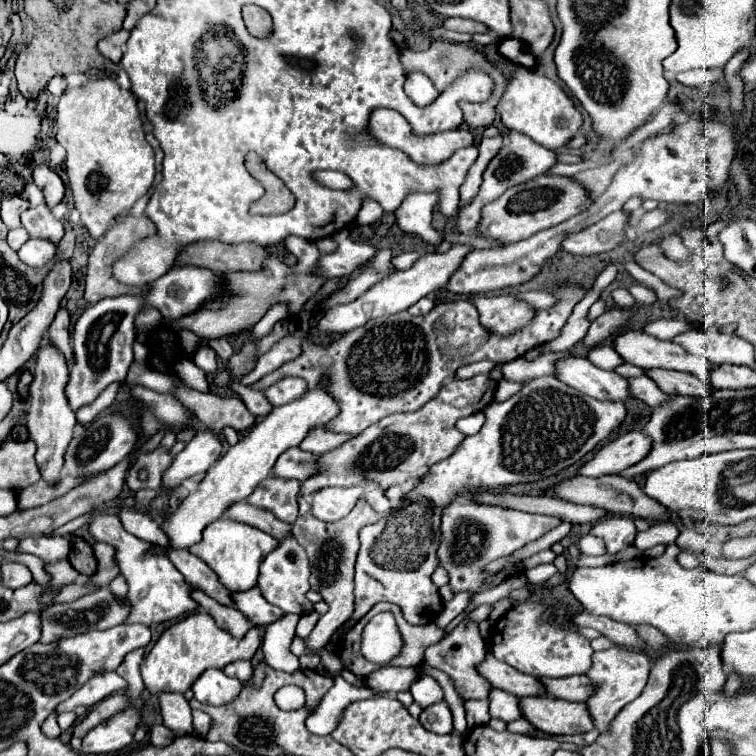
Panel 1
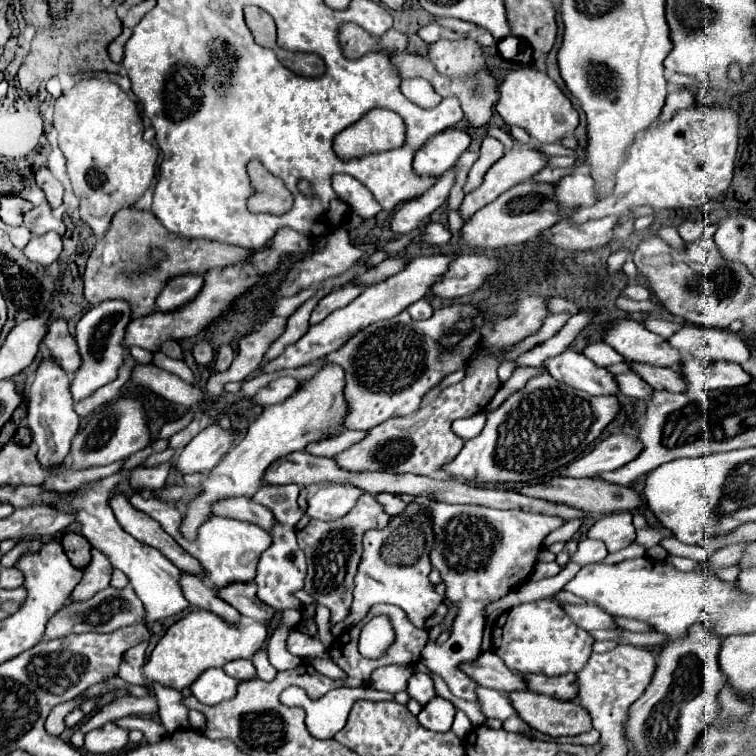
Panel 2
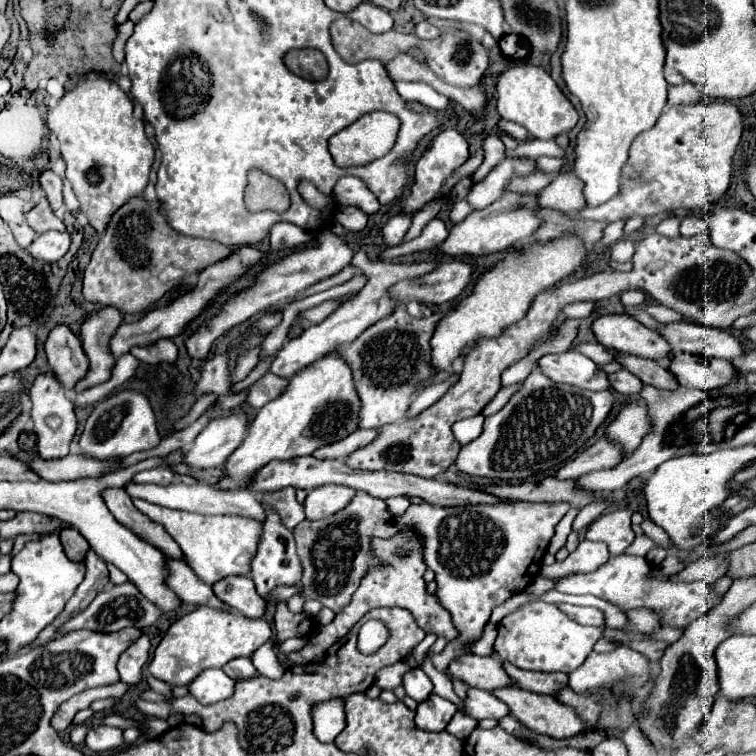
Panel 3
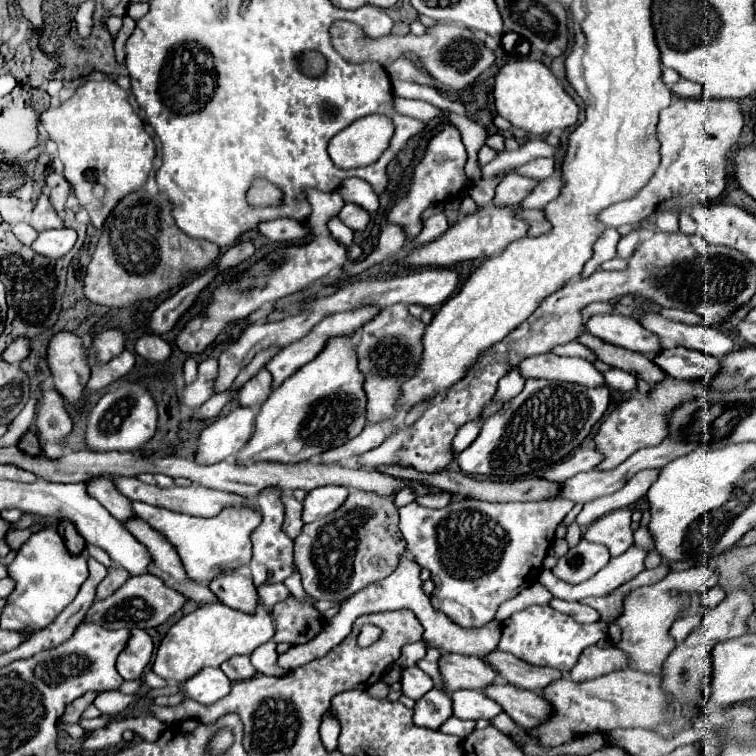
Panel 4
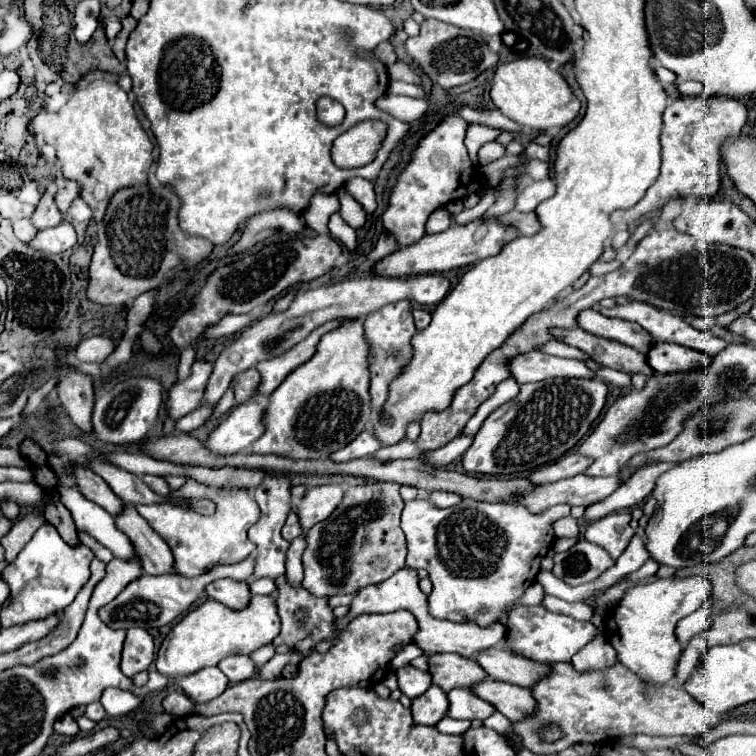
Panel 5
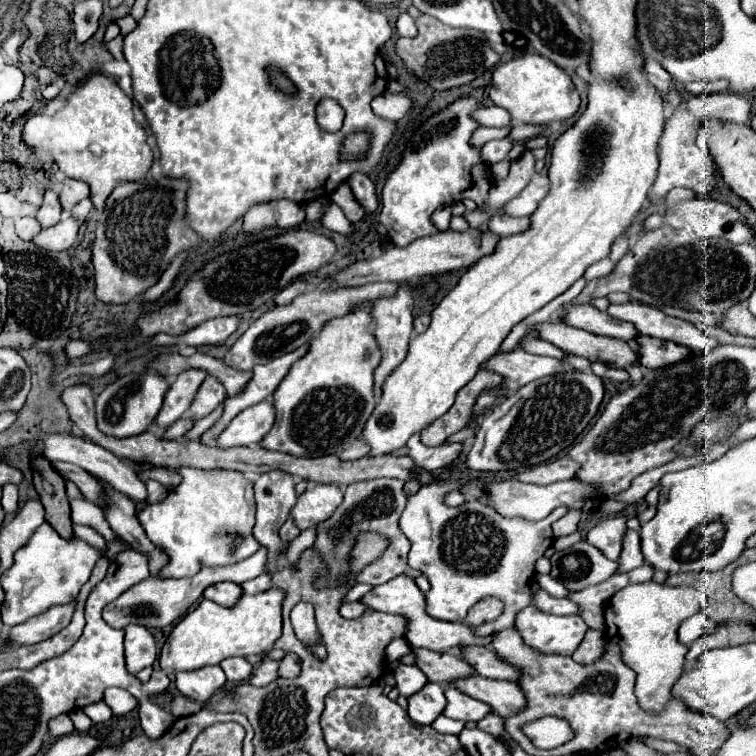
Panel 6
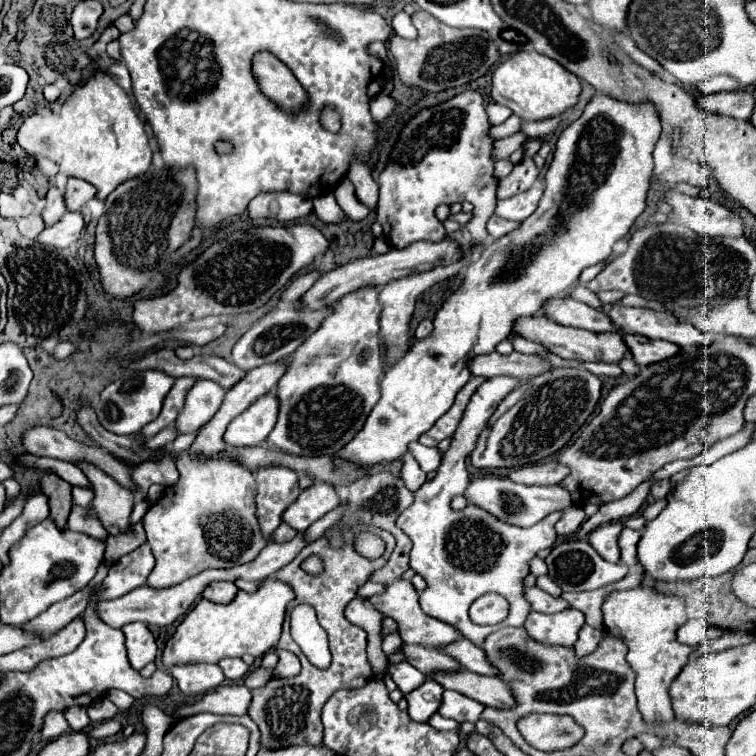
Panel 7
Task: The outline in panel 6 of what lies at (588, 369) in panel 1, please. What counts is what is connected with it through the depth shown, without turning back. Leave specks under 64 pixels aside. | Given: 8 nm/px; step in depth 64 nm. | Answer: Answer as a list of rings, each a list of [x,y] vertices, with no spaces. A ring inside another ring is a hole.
[[[512,350],[510,354],[498,352],[492,358],[488,358],[482,364],[482,368],[504,376],[506,380],[516,382],[518,386],[524,386],[524,384],[528,384],[536,378],[542,378],[542,376],[552,376],[552,374],[566,370],[564,364],[556,358],[534,356],[524,350]]]

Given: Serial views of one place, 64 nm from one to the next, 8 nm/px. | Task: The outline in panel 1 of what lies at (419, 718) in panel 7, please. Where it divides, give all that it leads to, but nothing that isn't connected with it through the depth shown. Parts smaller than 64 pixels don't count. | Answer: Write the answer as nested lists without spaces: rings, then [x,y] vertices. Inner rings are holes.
[[[440,700],[428,708],[422,710],[420,714],[420,724],[436,734],[448,734],[452,732],[452,712],[446,704],[446,700]]]

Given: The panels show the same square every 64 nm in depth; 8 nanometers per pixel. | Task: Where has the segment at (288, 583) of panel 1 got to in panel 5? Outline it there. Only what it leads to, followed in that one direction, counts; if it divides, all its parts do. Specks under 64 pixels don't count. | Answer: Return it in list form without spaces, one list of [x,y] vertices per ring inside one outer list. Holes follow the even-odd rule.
[[[272,474],[272,476],[266,476],[262,480],[262,484],[258,484],[254,488],[254,500],[258,502],[260,506],[260,520],[250,528],[248,532],[248,538],[256,544],[256,568],[254,568],[254,576],[252,578],[262,578],[262,576],[268,576],[268,578],[276,578],[276,576],[282,576],[286,572],[284,568],[284,560],[286,560],[286,550],[290,546],[288,540],[284,540],[280,536],[280,530],[288,518],[288,512],[292,510],[292,494],[290,494],[290,480],[282,474]]]

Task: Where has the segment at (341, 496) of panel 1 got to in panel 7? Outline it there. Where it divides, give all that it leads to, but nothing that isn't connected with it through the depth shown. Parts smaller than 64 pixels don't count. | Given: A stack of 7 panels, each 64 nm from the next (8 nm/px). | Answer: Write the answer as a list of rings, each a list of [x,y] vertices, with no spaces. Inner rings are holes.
[[[314,482],[310,488],[302,490],[300,496],[286,508],[282,522],[298,532],[304,532],[310,524],[314,524],[326,512],[334,510],[338,504],[340,498],[334,486],[324,482]]]

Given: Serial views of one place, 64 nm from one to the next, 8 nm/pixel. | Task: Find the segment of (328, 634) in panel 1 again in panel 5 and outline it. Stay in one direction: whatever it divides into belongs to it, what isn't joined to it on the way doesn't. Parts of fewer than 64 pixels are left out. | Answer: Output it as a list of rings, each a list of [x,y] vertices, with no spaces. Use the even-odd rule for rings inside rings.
[[[366,482],[350,486],[344,500],[320,524],[306,534],[308,546],[302,556],[304,580],[302,586],[314,596],[352,594],[358,588],[388,580],[406,566],[406,536],[400,528],[400,514],[404,500],[400,498],[400,484],[396,482]]]

